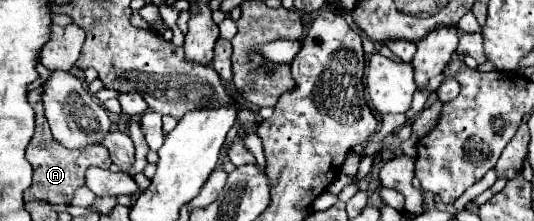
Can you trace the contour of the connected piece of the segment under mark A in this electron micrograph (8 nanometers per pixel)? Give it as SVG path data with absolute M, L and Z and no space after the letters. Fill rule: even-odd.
M34 85L34 89L30 91L30 103L36 111L36 133L32 137L32 143L28 145L26 151L26 159L30 161L32 169L34 169L34 183L30 185L26 199L40 199L40 201L48 201L48 203L56 203L56 205L70 205L72 195L78 187L82 187L86 183L84 173L90 165L98 165L102 169L108 169L112 165L112 161L108 159L108 151L104 151L104 147L100 145L88 145L84 149L66 149L62 147L50 133L48 121L44 117L44 105L42 105L42 85Z

